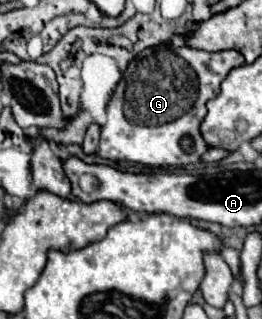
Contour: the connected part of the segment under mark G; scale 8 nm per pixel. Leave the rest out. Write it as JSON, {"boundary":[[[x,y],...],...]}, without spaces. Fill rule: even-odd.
{"boundary":[[[162,44],[156,48],[146,48],[144,52],[136,54],[132,64],[124,70],[122,80],[118,82],[118,86],[108,102],[108,120],[100,132],[98,156],[106,158],[110,162],[128,160],[134,164],[144,164],[144,166],[154,166],[154,168],[196,164],[200,160],[200,156],[208,150],[208,146],[200,134],[200,122],[206,116],[206,100],[216,98],[220,92],[222,78],[226,78],[226,74],[232,68],[242,66],[242,64],[244,64],[244,58],[236,50],[204,52],[204,50],[196,50],[190,46],[176,48],[172,44]],[[184,136],[192,138],[192,144],[194,144],[192,152],[182,150],[180,142]]]}

